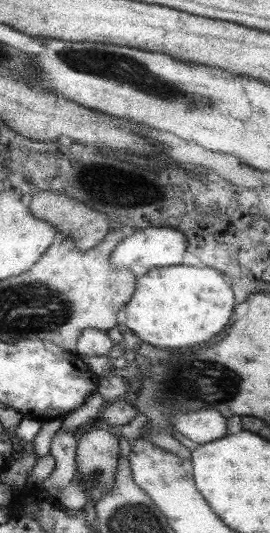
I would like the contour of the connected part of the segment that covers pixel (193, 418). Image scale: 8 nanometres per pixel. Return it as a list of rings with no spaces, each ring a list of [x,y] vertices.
[[[201,410],[193,414],[173,414],[170,424],[179,434],[198,445],[208,444],[227,434],[227,422],[217,410]]]

